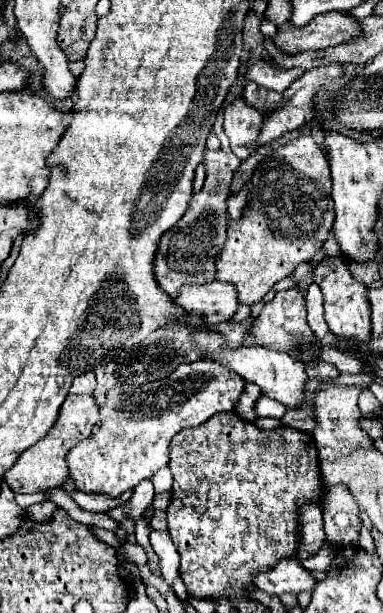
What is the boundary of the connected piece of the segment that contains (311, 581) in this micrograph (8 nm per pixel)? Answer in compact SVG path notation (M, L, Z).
M297 559L293 561L279 561L273 571L261 573L255 581L257 589L269 593L269 595L283 595L283 593L313 593L317 579L313 577L311 571L307 571Z

